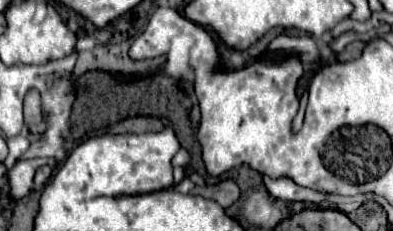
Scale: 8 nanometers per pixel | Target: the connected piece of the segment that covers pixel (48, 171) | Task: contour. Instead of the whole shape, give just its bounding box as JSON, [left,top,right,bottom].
[34,165,53,190]

